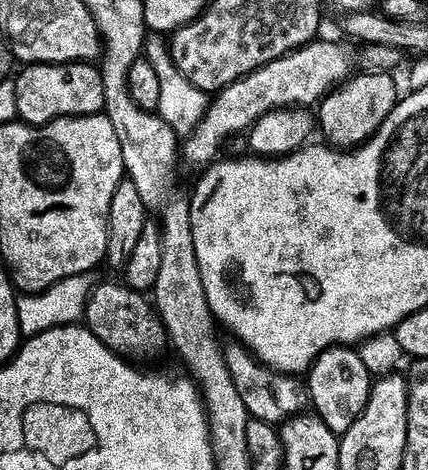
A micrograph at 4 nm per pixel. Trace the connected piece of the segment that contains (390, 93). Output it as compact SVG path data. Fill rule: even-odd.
M366 71L355 74L322 100L316 111L317 126L326 134L325 142L335 149L353 149L367 143L388 121L388 113L396 109L400 98L398 83L393 74ZM358 75L358 76L357 76Z

